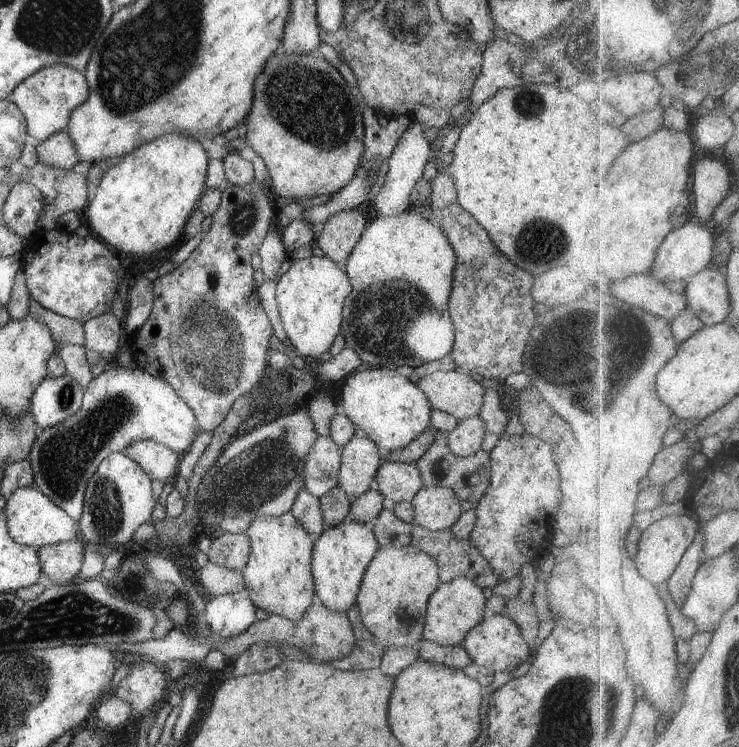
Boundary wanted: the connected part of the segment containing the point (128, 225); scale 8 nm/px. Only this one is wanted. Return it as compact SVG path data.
M178 133L159 136L152 142L135 148L124 156L122 162L110 167L103 174L94 198L88 200L86 220L90 230L100 240L104 240L107 246L112 246L124 254L150 256L174 246L180 240L188 217L197 208L200 197L206 189L208 161L208 153L200 142Z

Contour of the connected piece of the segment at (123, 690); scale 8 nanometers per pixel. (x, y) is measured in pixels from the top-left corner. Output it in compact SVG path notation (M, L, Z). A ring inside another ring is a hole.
M140 662L130 665L132 673L114 687L114 695L131 704L131 719L146 716L166 690L168 675L160 665Z

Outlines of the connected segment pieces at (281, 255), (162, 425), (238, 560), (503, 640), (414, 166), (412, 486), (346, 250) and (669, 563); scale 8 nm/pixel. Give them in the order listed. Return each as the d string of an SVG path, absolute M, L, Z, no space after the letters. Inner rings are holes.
M275 223L258 247L261 256L261 269L265 280L277 281L280 276L280 266L288 259L288 252L281 243L281 232Z
M114 366L94 377L83 394L83 403L75 415L63 423L47 428L35 438L27 461L33 468L34 486L43 492L58 508L68 513L77 523L85 505L86 484L97 471L98 465L110 453L121 453L128 445L151 440L173 450L177 455L189 450L198 434L199 424L195 412L176 394L171 384L160 377L153 377L140 367Z
M225 533L212 539L207 556L210 563L241 572L248 562L250 551L251 543L244 533Z
M493 612L486 613L482 622L467 632L461 645L469 654L472 663L487 668L493 673L504 672L504 670L511 673L521 664L524 664L526 660L529 660L528 656L530 656L530 650L522 637L522 633L520 633L519 626L504 615Z
M412 120L389 156L383 185L372 198L378 215L396 216L398 213L412 208L410 195L414 185L423 178L423 172L428 161L438 157L437 153L430 148L428 140L422 136L425 130L423 123Z
M383 462L375 476L378 492L396 503L412 502L423 487L421 472L415 463Z
M358 209L343 210L328 218L313 244L343 269L365 228L366 219Z
M690 513L686 515L668 515L656 521L644 532L644 542L642 542L642 552L640 552L640 570L644 576L648 577L655 585L661 587L675 575L680 563L683 562L684 555L695 543L696 537L701 531L702 523L693 518Z

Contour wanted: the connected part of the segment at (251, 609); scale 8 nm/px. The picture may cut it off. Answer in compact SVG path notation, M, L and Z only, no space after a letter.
M245 588L239 593L209 597L205 616L211 632L227 639L246 632L254 624L256 609Z

